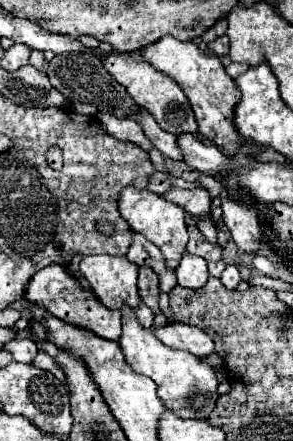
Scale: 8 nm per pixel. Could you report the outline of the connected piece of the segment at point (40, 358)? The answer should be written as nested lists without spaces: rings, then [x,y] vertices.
[[[38,350],[33,364],[40,369],[51,372],[65,386],[67,392],[69,392],[65,375],[55,362],[54,358],[50,357],[46,352]]]

